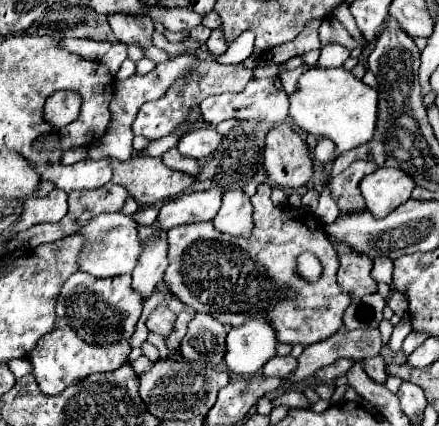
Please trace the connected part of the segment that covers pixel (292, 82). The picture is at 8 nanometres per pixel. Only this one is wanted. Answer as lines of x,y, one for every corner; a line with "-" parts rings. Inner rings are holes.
303,65
301,71
299,71
299,69
283,69
283,71
279,71
279,79
281,79
281,83
283,83
283,87
285,87
287,93
293,93
293,91
295,91
295,85
297,85
299,75
301,75
303,71
307,71
307,69
309,69
309,67

